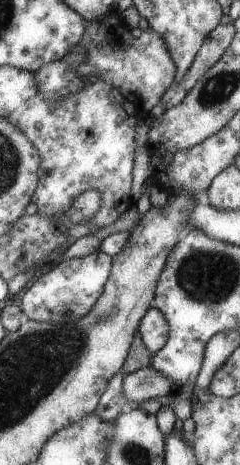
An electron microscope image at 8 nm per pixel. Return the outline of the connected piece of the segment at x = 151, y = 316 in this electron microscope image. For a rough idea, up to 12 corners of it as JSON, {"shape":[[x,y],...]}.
{"shape":[[152,306],[138,333],[151,352],[158,353],[170,336],[166,315]]}

